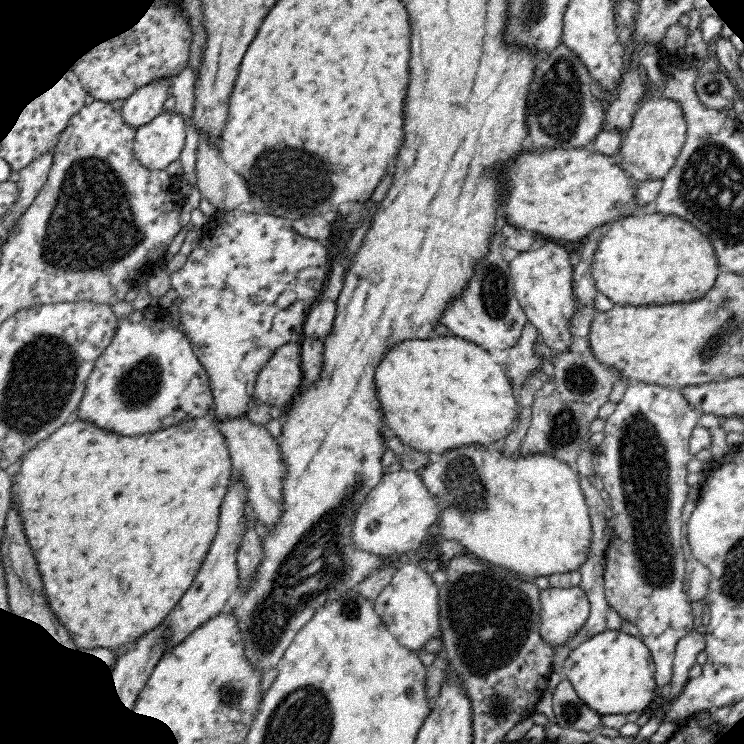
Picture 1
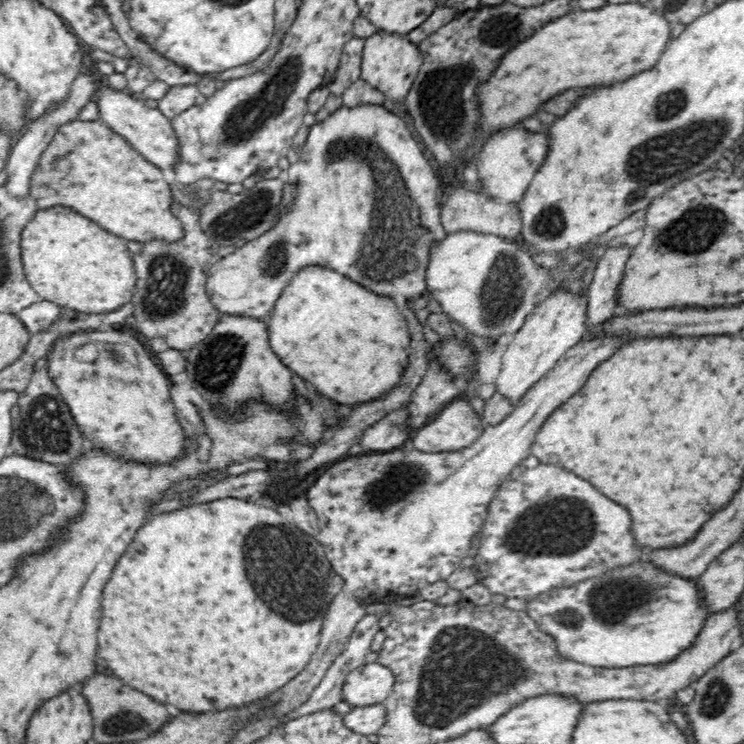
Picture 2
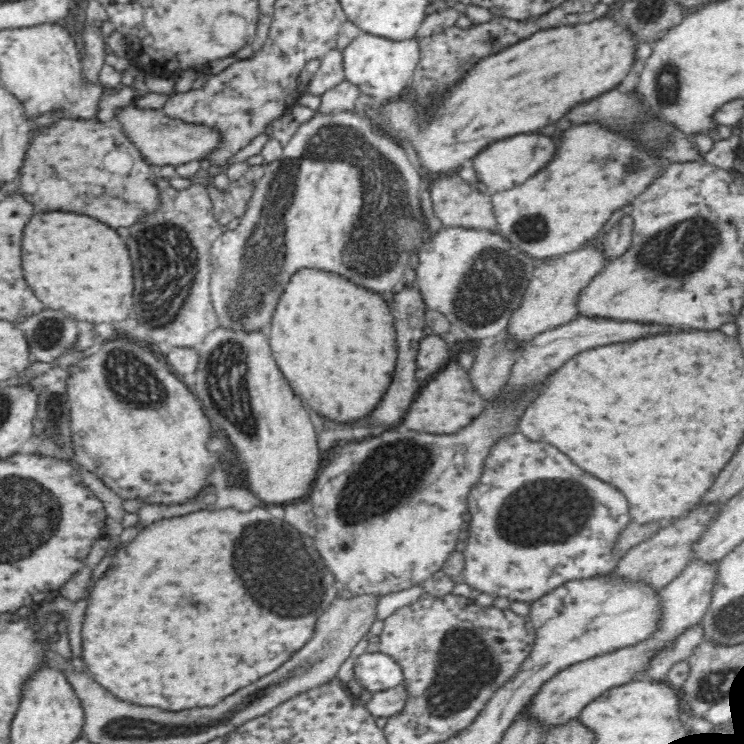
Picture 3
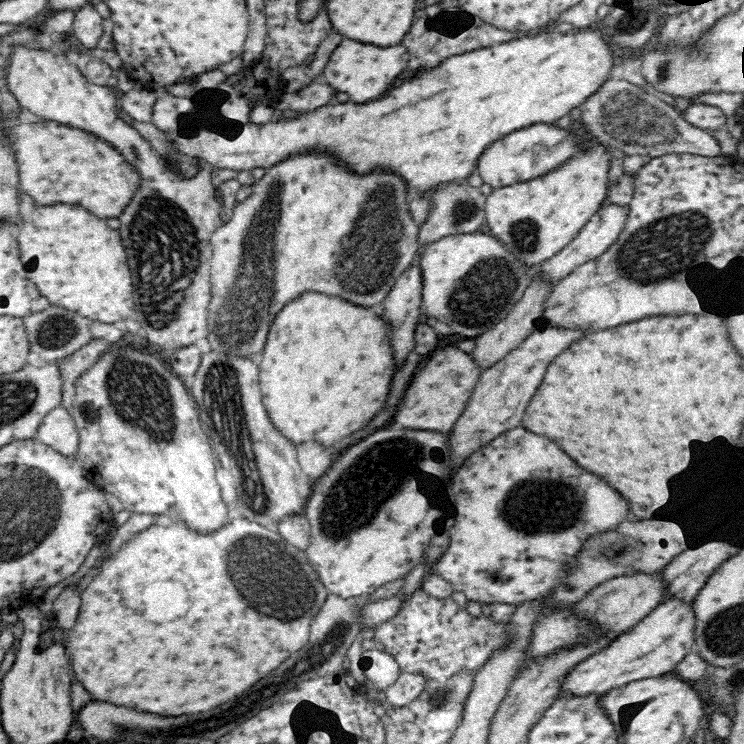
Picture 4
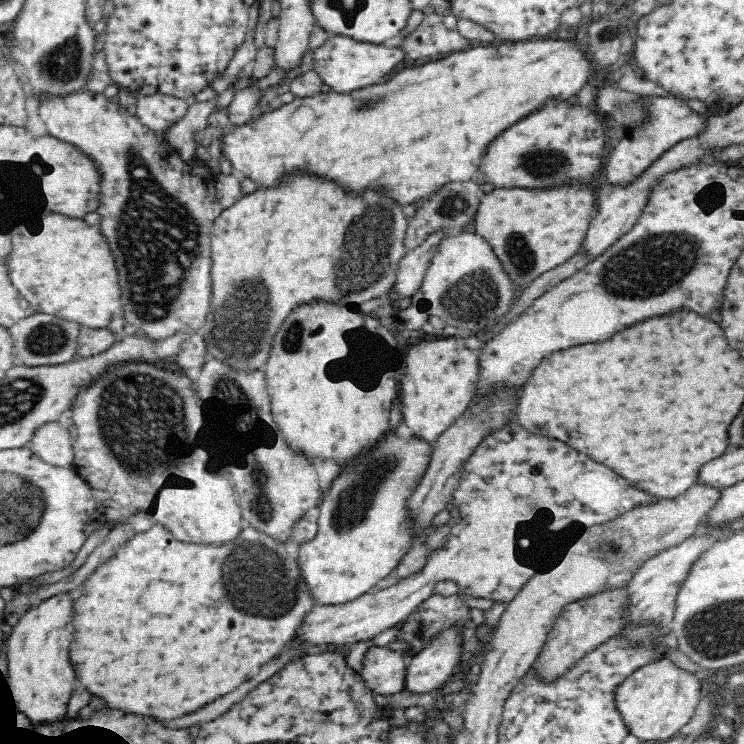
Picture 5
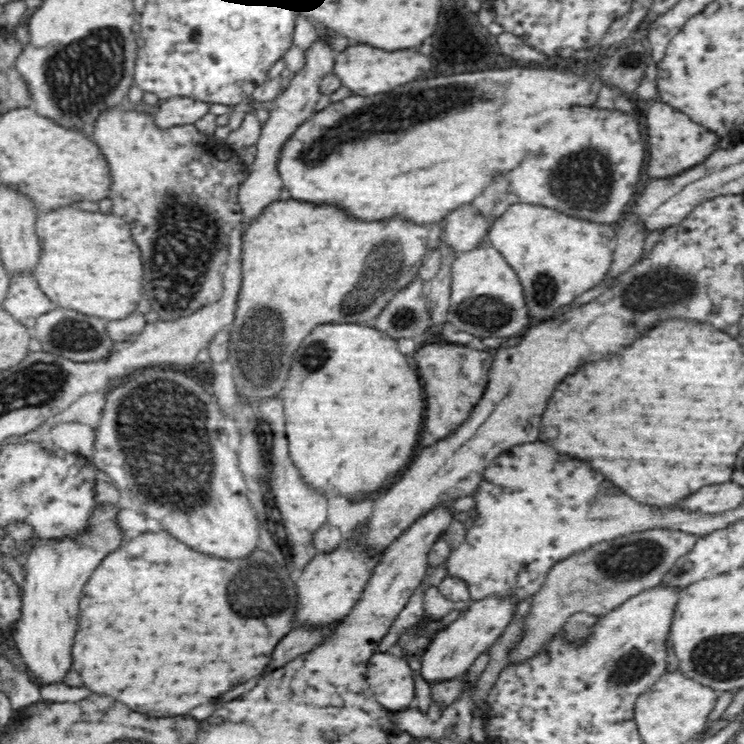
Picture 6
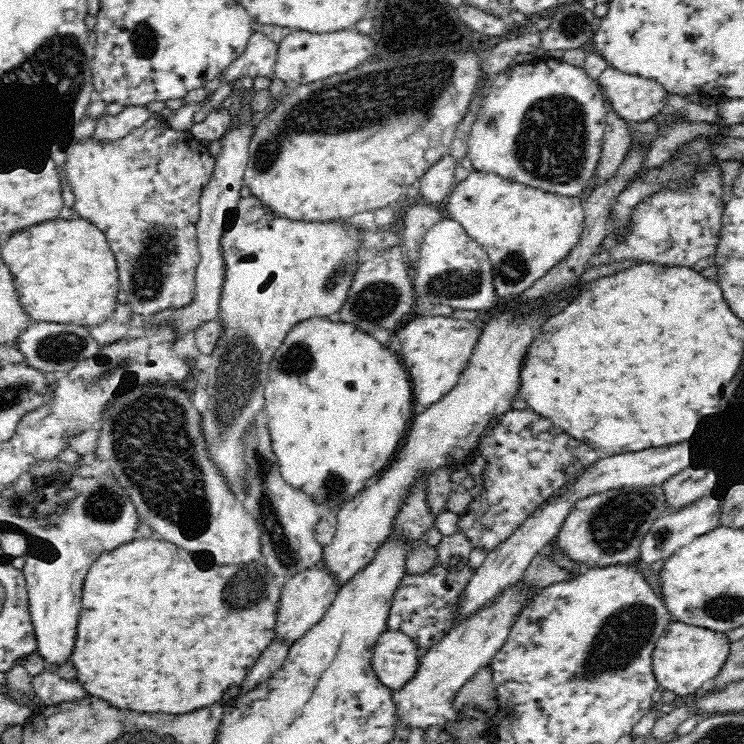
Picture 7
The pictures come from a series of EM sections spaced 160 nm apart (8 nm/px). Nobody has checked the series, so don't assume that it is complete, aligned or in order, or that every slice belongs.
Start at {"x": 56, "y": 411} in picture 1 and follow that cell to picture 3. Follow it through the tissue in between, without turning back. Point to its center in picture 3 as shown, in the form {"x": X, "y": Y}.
{"x": 585, "y": 619}

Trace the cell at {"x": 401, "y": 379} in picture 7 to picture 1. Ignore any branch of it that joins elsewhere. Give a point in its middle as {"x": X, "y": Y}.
{"x": 436, "y": 393}

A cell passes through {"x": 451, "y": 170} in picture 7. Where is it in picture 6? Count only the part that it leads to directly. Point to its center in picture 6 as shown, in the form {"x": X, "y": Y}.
{"x": 465, "y": 229}

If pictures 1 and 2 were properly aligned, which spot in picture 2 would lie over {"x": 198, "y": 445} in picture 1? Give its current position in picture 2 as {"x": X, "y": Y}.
{"x": 556, "y": 447}

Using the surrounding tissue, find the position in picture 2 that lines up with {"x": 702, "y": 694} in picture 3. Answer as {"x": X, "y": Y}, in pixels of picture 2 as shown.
{"x": 714, "y": 706}

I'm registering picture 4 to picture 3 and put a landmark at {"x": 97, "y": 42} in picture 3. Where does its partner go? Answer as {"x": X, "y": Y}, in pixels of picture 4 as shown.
{"x": 96, "y": 38}

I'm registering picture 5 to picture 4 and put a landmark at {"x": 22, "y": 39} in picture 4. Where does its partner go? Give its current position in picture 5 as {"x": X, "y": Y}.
{"x": 23, "y": 45}

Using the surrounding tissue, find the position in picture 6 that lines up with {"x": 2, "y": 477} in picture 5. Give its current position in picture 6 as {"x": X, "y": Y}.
{"x": 18, "y": 467}

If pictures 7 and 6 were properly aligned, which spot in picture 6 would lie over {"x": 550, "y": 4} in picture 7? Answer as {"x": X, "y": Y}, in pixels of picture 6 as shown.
{"x": 598, "y": 41}

